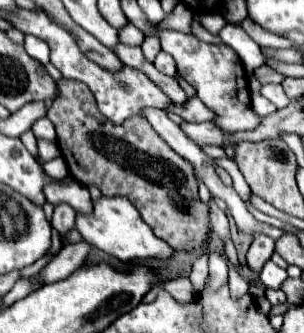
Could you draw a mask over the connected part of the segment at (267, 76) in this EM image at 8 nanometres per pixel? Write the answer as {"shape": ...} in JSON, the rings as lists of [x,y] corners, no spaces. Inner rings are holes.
{"shape":[[[262,64],[260,68],[256,68],[254,70],[254,76],[262,82],[262,84],[270,84],[270,82],[282,82],[284,80],[284,76],[280,74],[280,72],[276,72],[276,70],[272,70],[270,66],[266,66],[266,64]]]}

